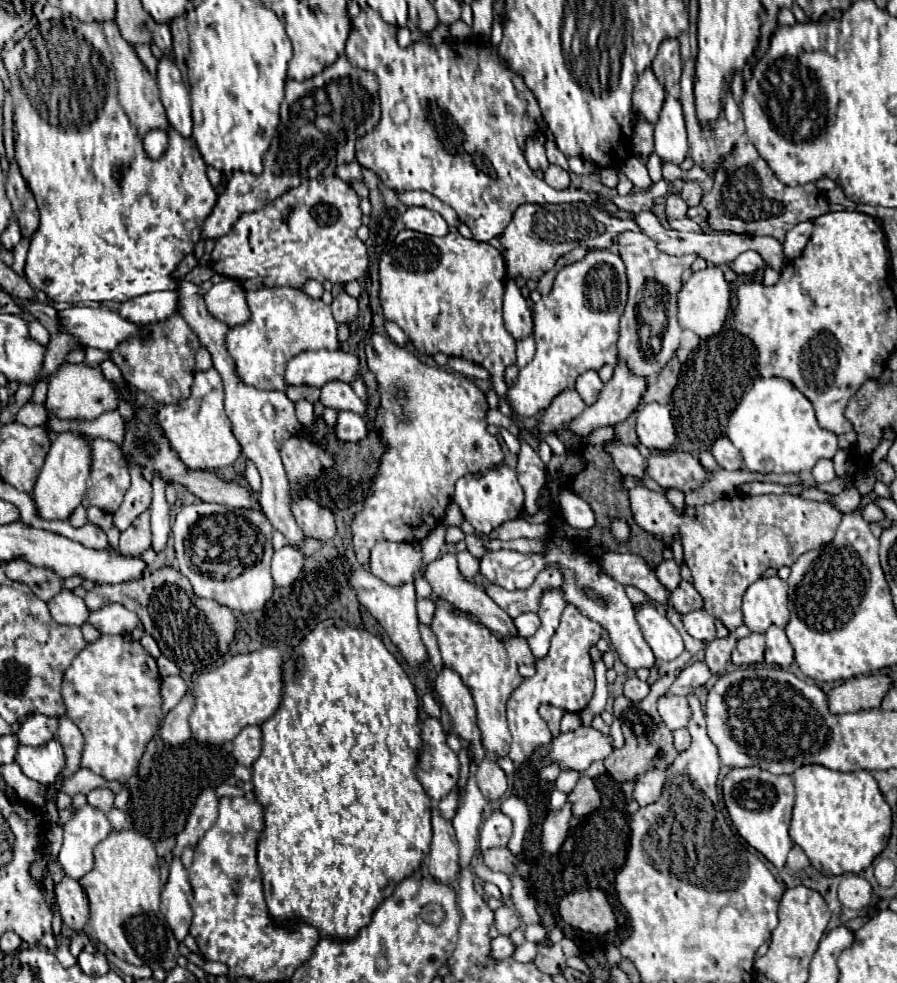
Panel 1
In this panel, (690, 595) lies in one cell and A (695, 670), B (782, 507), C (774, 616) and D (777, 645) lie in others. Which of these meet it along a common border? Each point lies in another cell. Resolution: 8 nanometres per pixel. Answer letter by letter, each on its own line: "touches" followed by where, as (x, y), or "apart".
A: apart
B: touches (699, 593)
C: apart
D: apart

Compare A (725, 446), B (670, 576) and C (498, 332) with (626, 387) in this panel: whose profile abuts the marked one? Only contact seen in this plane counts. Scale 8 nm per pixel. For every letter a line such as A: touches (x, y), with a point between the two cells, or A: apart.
A: apart
B: apart
C: apart

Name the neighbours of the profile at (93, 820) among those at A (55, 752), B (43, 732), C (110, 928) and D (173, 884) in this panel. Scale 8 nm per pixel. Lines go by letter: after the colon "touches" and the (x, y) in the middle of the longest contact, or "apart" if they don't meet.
A: apart
B: apart
C: touches (93, 855)
D: apart

